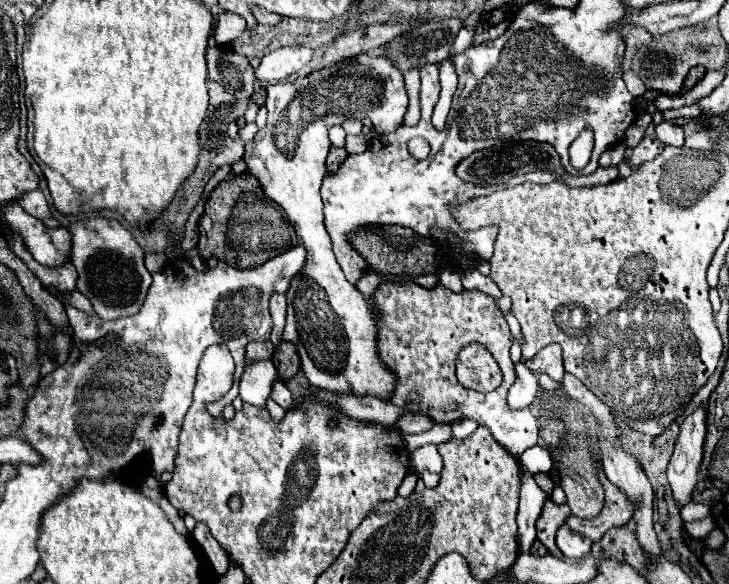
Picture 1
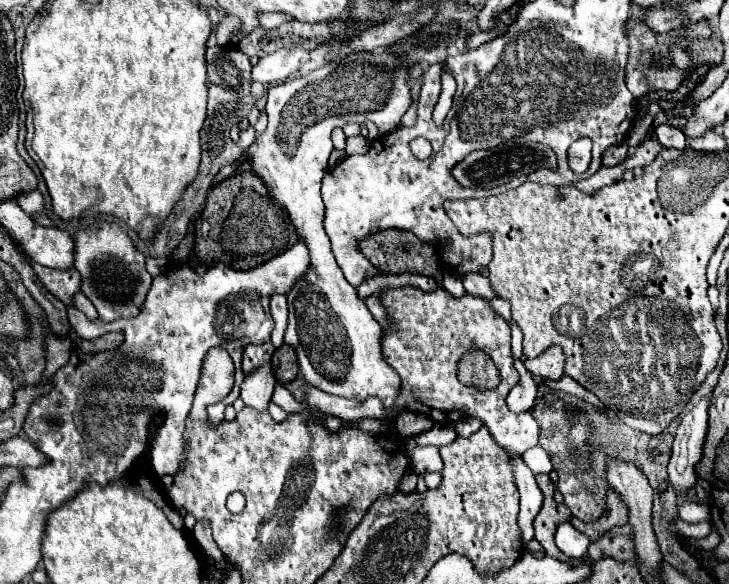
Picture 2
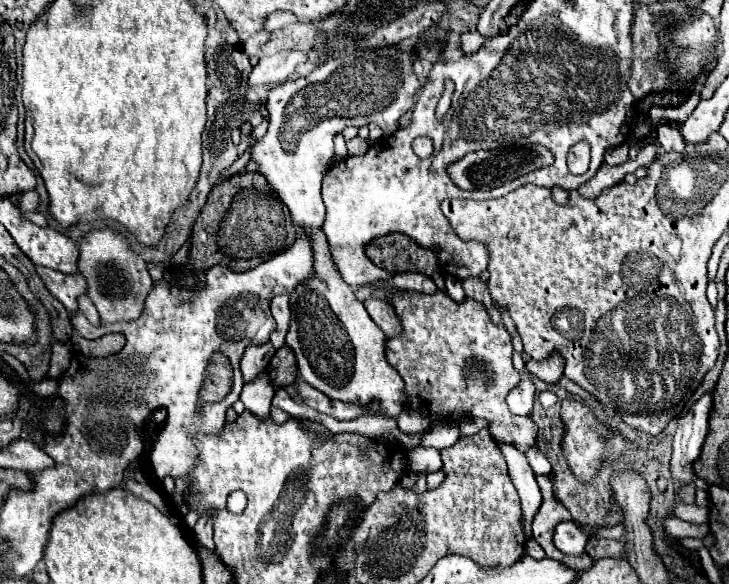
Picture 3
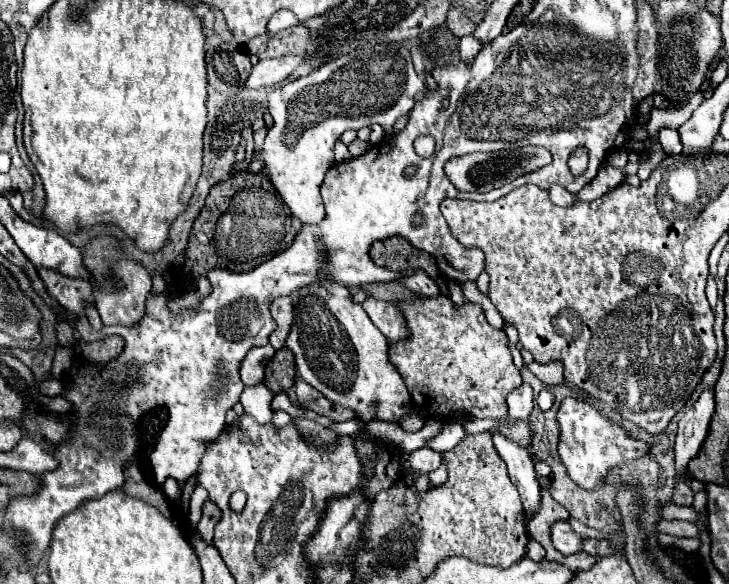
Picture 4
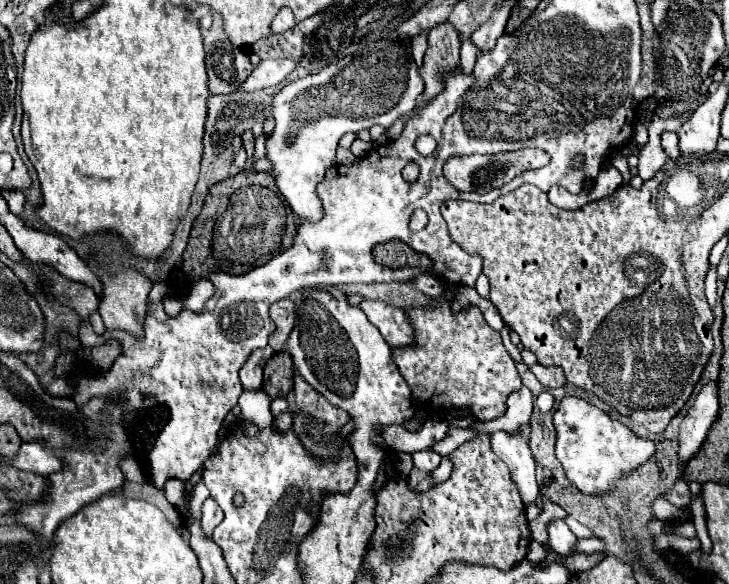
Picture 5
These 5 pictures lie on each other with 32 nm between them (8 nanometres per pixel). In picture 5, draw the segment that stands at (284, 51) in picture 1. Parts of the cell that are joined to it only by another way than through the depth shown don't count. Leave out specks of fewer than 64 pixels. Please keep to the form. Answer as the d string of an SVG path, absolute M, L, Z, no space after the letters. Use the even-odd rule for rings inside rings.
M280 58L280 60L262 60L254 72L248 76L248 80L242 84L242 90L262 90L262 88L274 88L278 86L296 66L300 60L292 58Z

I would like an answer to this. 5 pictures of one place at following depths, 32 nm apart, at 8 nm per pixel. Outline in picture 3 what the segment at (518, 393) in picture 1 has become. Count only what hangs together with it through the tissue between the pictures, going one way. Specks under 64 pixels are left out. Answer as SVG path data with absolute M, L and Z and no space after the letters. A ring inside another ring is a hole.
M514 354L514 366L518 368L518 372L522 374L522 380L520 384L508 394L506 402L508 402L508 408L512 414L518 414L518 416L528 416L532 412L532 404L534 404L534 384L532 380L526 376L526 368L524 368L524 362L518 354Z

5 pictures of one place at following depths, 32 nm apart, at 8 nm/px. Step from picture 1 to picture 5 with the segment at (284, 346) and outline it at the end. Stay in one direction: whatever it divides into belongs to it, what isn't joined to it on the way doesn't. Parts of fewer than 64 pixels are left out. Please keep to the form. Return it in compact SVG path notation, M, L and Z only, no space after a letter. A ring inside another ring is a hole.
M286 350L276 352L264 366L264 390L276 398L286 396L294 386L294 362Z

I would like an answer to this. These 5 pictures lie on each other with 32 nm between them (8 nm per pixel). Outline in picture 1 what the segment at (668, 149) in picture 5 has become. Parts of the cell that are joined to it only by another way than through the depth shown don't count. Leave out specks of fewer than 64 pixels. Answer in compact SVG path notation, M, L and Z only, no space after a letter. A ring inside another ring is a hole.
M662 120L660 124L656 124L656 136L662 140L662 144L670 144L670 146L682 146L684 144L682 126L678 126L674 122Z

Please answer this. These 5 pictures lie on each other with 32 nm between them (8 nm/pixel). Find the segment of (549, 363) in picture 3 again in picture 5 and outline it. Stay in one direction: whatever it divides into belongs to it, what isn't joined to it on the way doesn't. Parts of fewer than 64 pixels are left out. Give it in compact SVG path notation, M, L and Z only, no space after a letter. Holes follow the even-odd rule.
M534 364L530 366L530 370L534 372L534 376L546 386L546 388L558 388L566 384L564 372L560 366L542 366L542 364Z

